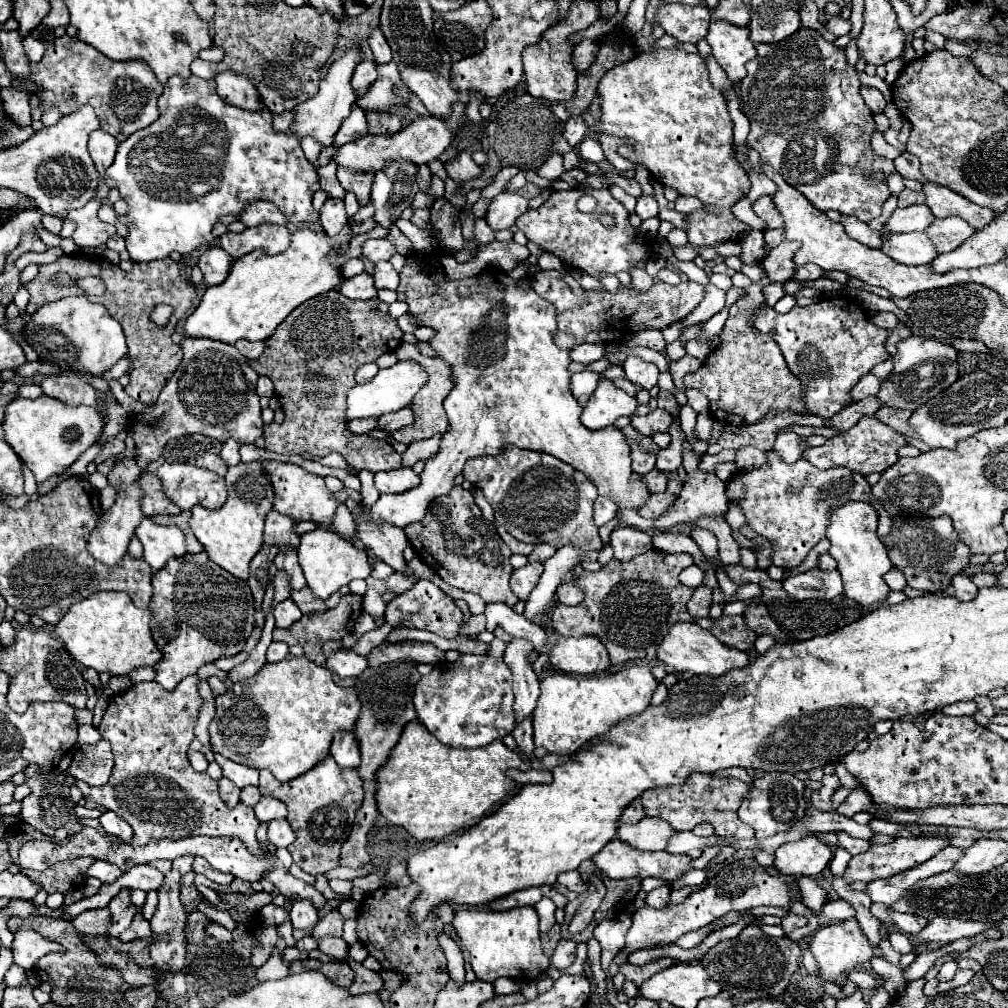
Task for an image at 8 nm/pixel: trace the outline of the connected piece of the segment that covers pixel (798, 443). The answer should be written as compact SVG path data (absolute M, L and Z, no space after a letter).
M780 431L776 435L776 443L774 443L774 449L780 453L780 457L786 461L786 463L794 463L802 457L802 453L808 449L804 443L802 443L802 435L794 433L794 431Z

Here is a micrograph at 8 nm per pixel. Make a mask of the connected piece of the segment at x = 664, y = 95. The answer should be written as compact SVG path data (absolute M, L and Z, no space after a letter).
M674 47L672 49L652 49L646 53L640 53L634 61L622 63L604 73L604 77L598 83L598 97L600 97L600 119L592 117L590 109L586 109L582 113L582 119L596 133L634 139L634 143L638 145L636 151L632 151L626 145L620 145L618 155L626 157L628 161L632 161L636 165L644 165L652 173L652 177L656 181L660 181L662 185L672 187L678 193L690 193L690 195L698 197L704 205L718 205L722 209L720 217L710 215L710 213L690 213L690 219L688 219L690 227L686 231L690 245L694 245L694 247L710 245L712 247L720 241L736 241L742 237L742 233L748 229L748 225L738 221L730 213L730 207L742 197L744 191L750 189L750 181L748 181L748 173L732 157L734 123L730 119L726 99L710 83L706 63L698 53L686 53L686 51L680 51Z

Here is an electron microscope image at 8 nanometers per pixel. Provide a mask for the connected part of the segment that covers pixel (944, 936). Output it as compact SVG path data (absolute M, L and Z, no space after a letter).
M936 917L932 919L920 933L918 939L922 943L938 941L938 943L952 943L962 937L972 937L980 931L986 929L986 923L978 921L962 921L962 919L946 919L946 917Z

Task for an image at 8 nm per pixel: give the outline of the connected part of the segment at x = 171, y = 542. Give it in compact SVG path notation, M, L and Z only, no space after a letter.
M144 517L136 527L136 537L144 545L144 561L154 571L160 571L170 557L182 557L186 553L184 533L178 527L162 527Z

